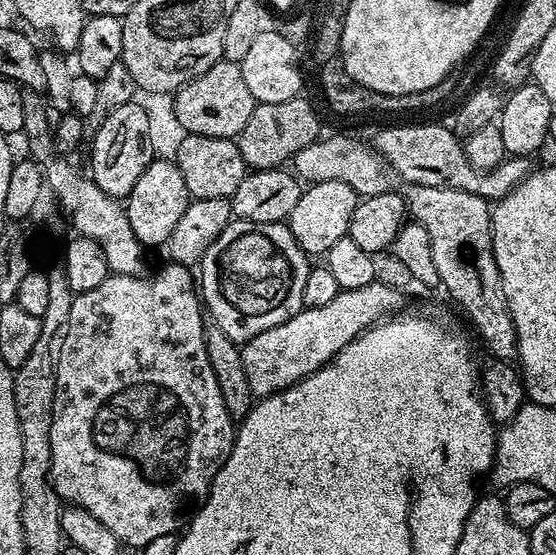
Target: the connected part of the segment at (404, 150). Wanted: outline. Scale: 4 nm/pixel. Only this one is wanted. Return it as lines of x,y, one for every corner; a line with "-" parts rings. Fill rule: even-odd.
425,122
422,126
389,126
377,134
375,149
384,156
390,169
402,183
431,188
459,188
486,200
507,196
531,172
530,159
509,156
490,170
476,170
467,160
462,139
448,125
436,126

